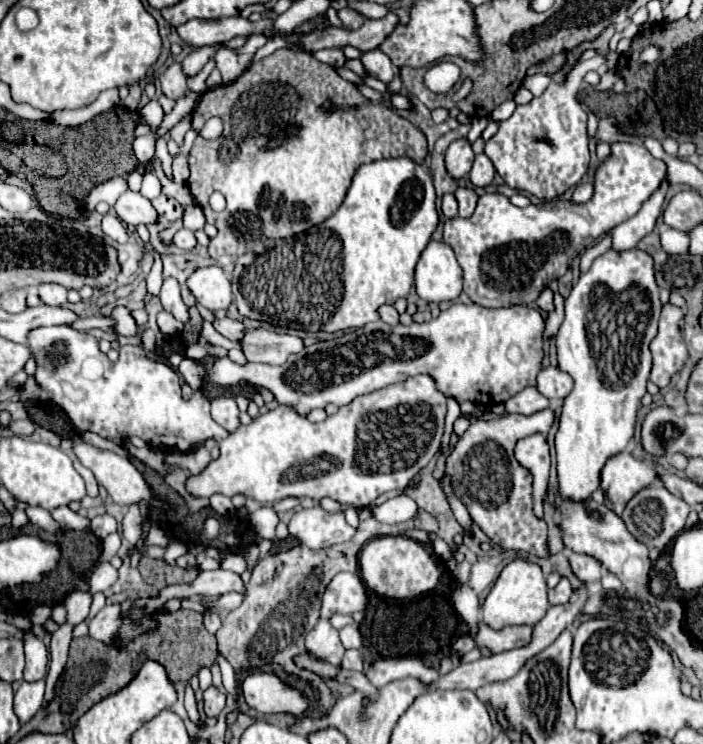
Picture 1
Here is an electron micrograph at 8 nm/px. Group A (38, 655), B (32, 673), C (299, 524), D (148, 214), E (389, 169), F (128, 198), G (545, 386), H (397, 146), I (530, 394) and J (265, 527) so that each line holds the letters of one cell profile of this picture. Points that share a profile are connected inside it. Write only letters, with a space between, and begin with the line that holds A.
A B
C
D F
E
G
H
I
J

